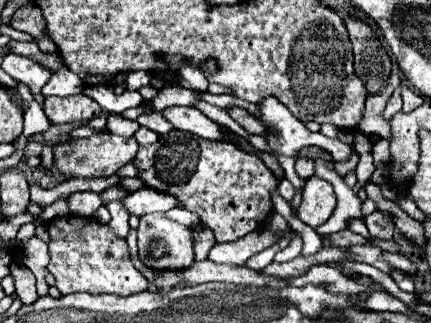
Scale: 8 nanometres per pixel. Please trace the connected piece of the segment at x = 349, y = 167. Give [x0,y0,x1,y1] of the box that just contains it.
[334,150,358,176]

